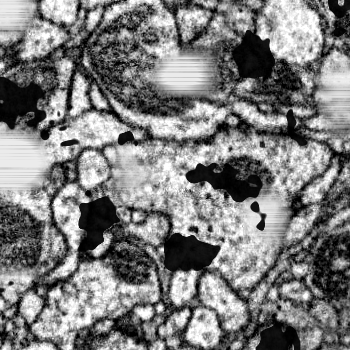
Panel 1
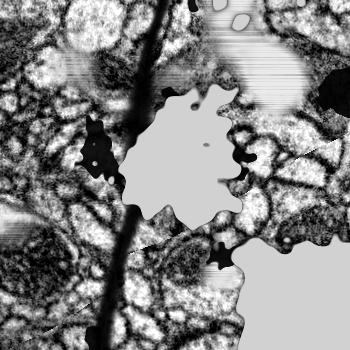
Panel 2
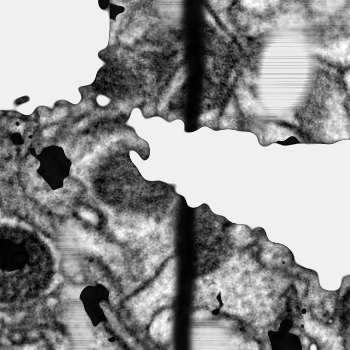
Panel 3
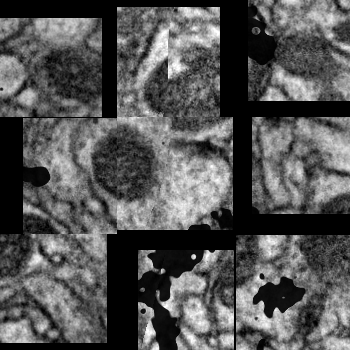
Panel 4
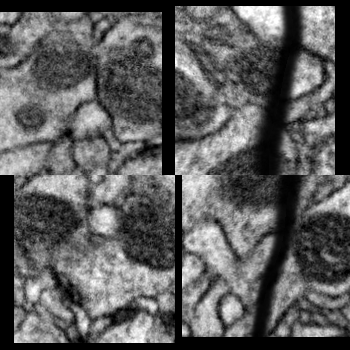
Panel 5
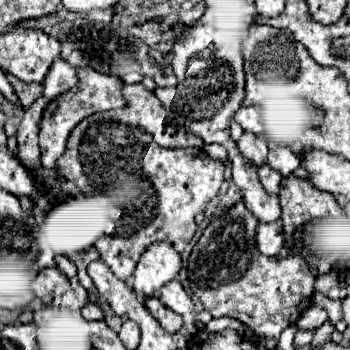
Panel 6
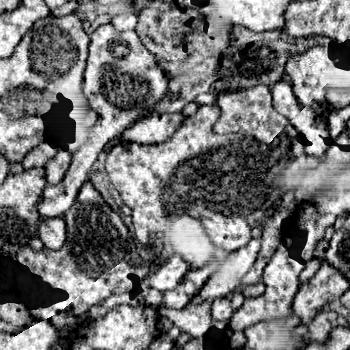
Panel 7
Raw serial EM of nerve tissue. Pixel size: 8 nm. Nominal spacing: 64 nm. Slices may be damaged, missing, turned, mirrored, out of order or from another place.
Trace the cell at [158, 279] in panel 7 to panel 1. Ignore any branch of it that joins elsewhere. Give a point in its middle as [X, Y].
[183, 283]

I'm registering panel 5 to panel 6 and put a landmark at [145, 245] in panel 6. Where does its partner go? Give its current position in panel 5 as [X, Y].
[219, 218]

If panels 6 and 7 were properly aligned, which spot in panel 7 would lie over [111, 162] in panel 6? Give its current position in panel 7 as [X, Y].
[260, 166]

